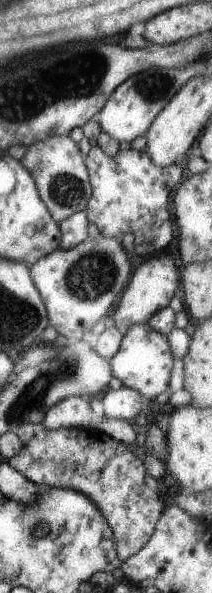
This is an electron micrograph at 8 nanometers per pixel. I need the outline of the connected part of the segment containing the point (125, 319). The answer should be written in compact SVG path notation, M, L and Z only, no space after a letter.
M157 256L149 258L145 264L141 264L130 276L129 282L125 287L125 292L121 296L121 301L115 314L112 315L115 320L115 327L121 334L127 334L127 331L136 324L147 323L149 327L155 329L161 334L167 335L174 327L175 312L169 307L169 302L181 282L177 268L173 263L171 256Z

